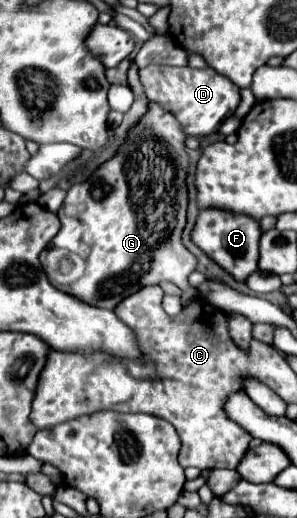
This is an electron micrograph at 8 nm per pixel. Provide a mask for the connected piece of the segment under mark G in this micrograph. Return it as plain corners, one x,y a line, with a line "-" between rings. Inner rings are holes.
150,102
150,112
130,130
130,136
118,154
102,164
90,180
68,190
66,200
58,210
62,228
40,254
42,268
54,288
104,310
114,310
116,304
130,294
160,282
172,282
182,290
180,300
184,308
192,304
192,300
198,300
198,290
188,282
188,276
196,266
196,258
180,242
188,204
188,154
184,150
184,140
186,136
176,118
158,104

